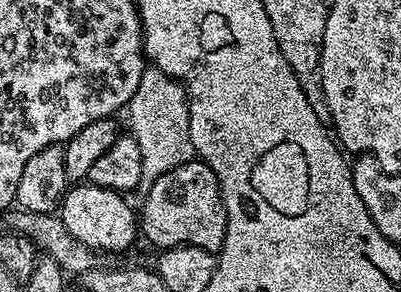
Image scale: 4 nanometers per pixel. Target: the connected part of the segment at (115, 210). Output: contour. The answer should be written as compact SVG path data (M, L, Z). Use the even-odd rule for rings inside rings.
M87 182L77 183L64 193L64 199L58 205L60 221L66 226L78 242L90 246L95 252L124 252L138 240L138 216L127 204L125 197L114 190L94 186Z

